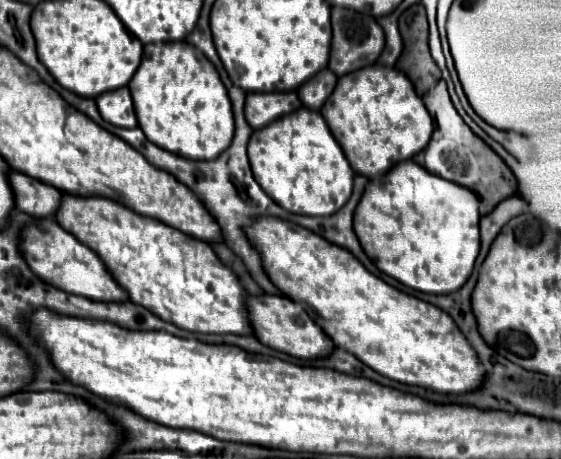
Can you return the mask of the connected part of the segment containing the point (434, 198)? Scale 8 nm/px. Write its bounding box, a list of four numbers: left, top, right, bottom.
[354,160,480,294]

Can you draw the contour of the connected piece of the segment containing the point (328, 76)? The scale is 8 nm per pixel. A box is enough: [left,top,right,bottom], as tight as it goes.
[298,68,338,110]

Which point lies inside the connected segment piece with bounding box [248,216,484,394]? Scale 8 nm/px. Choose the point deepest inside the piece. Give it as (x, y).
(405, 339)

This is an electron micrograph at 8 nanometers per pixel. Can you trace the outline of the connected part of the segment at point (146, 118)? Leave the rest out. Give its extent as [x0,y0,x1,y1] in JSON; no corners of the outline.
[128,42,234,160]

